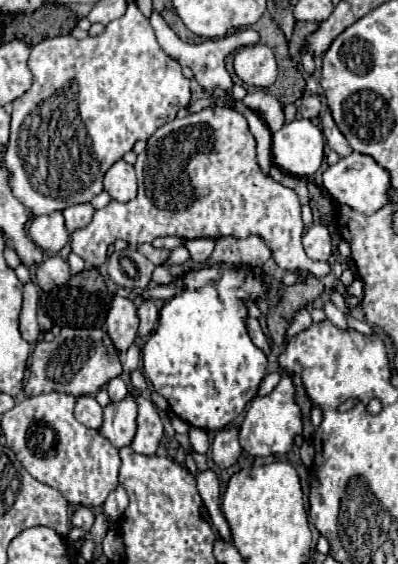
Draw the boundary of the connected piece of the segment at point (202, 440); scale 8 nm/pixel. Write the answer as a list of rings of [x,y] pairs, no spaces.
[[[191,427],[189,439],[191,439],[191,447],[197,453],[207,453],[207,449],[209,449],[209,435],[207,435],[207,431],[203,431],[199,427]]]

